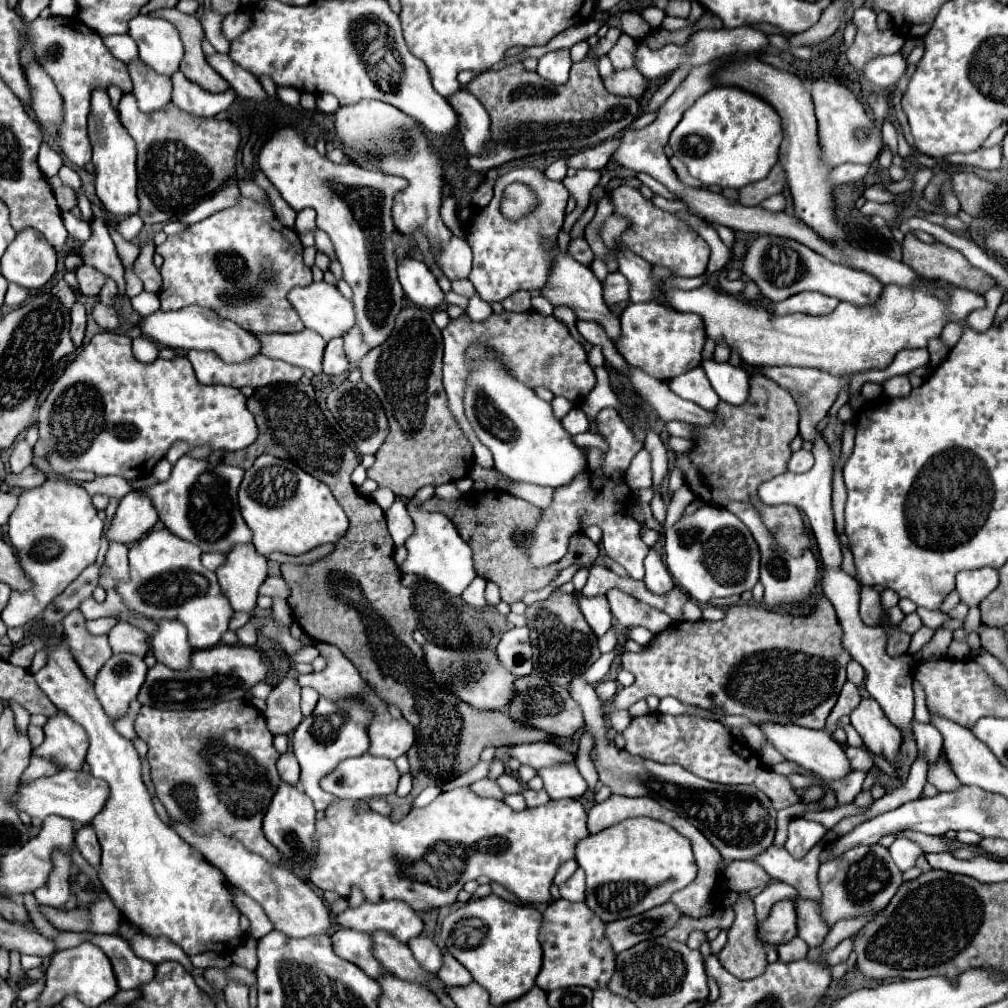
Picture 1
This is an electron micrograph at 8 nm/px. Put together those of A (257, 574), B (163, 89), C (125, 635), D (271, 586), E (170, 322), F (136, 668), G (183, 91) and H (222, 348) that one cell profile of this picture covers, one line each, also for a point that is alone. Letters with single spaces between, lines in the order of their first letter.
A
B
C
D
E H
F
G

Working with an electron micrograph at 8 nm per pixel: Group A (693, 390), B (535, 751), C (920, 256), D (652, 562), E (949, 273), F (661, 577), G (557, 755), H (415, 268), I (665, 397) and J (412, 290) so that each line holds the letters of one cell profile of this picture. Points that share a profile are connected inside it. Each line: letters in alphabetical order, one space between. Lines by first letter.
A
B G
C E
D F
H J
I

